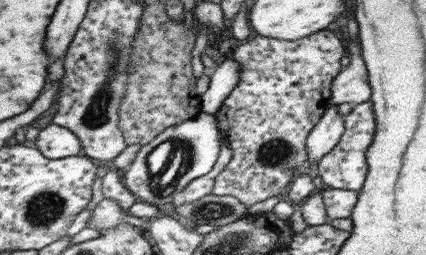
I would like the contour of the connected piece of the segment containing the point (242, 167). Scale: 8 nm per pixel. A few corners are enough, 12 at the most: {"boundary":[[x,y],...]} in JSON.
{"boundary":[[326,28],[257,35],[215,114],[234,154],[217,196],[287,186],[346,54]]}

